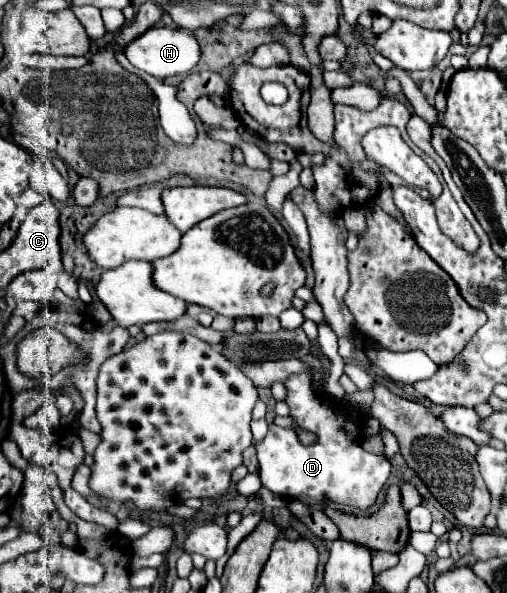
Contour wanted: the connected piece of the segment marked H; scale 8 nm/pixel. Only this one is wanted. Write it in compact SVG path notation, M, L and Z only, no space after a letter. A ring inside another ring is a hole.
M151 27L147 33L143 33L141 37L137 37L135 41L129 43L129 47L125 49L125 55L135 69L145 71L159 79L167 79L167 77L175 77L175 75L191 71L201 59L201 47L199 47L199 41L195 39L195 35L187 29Z

